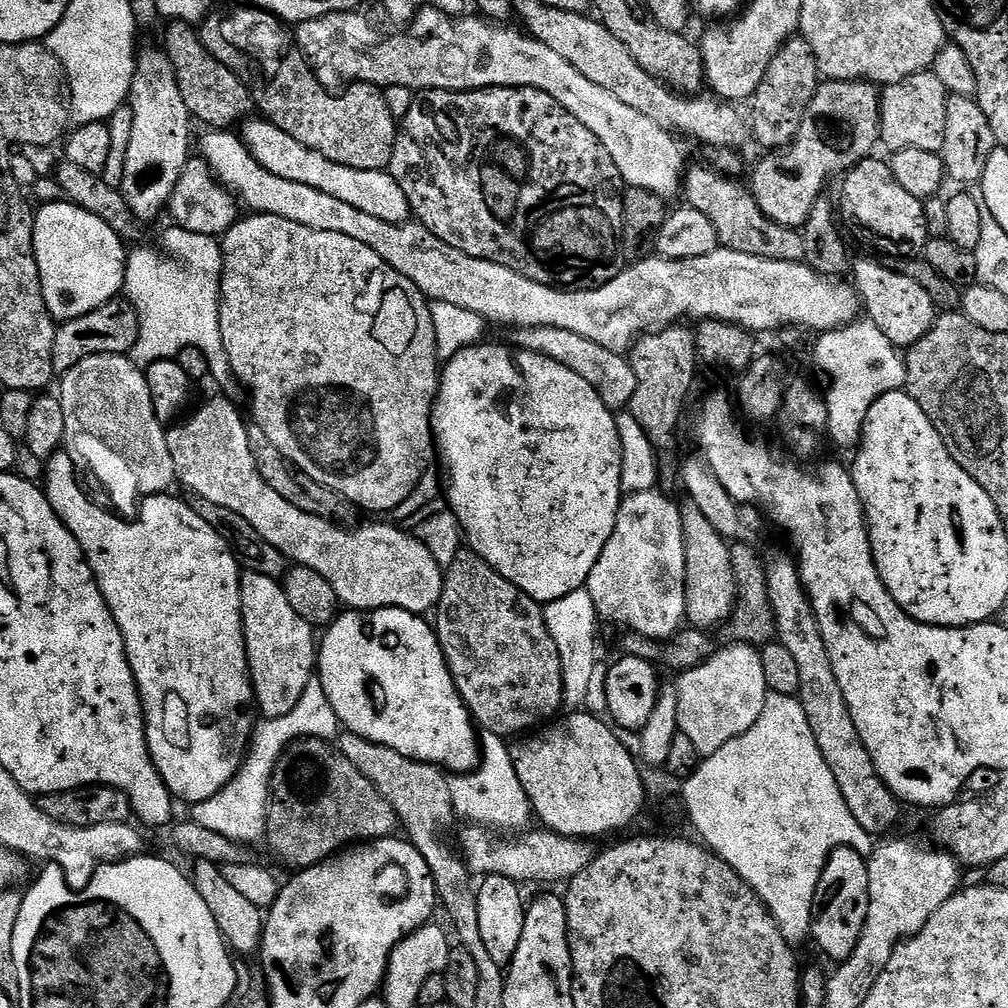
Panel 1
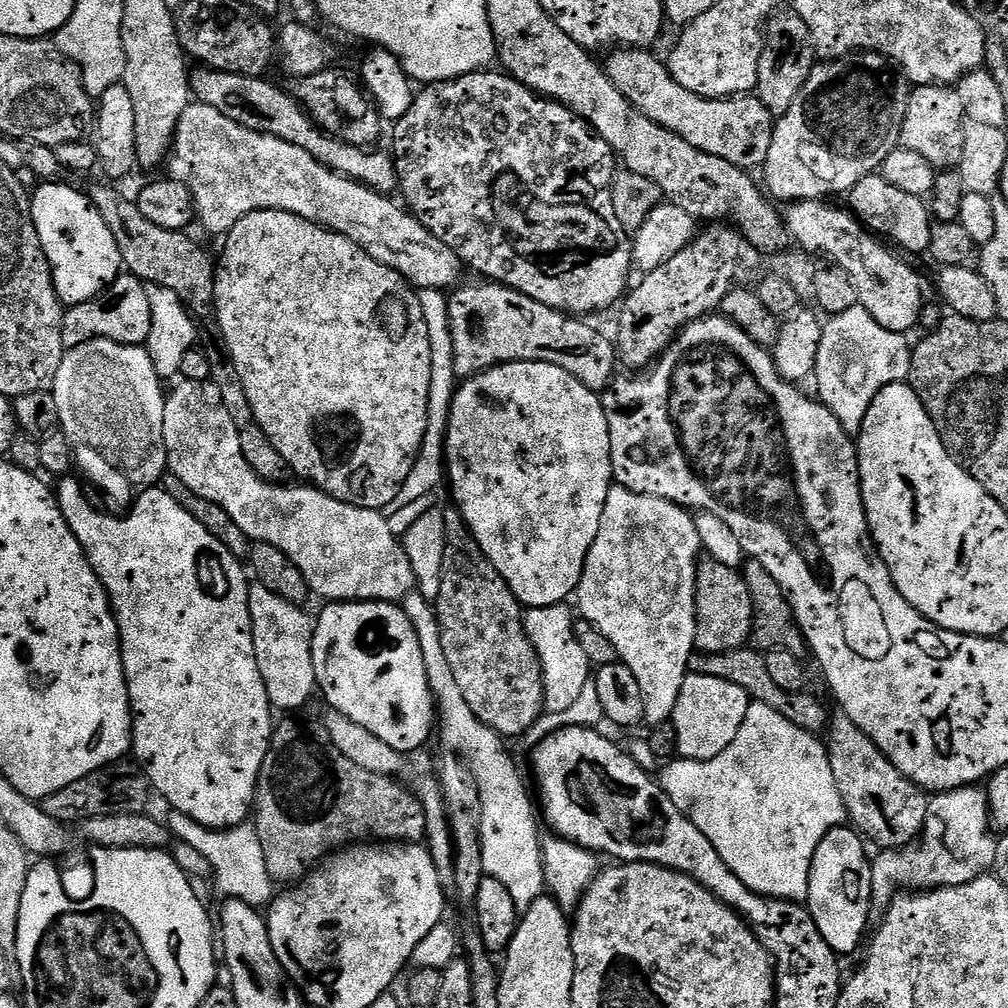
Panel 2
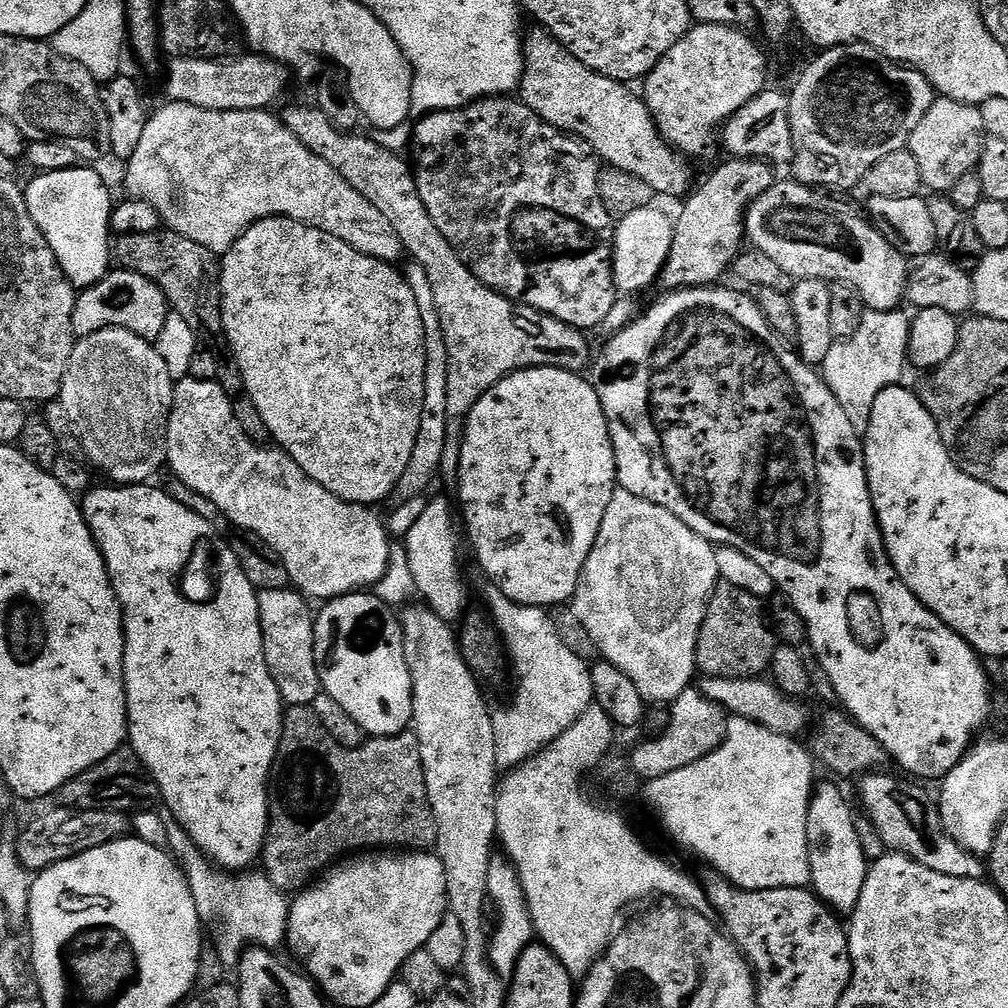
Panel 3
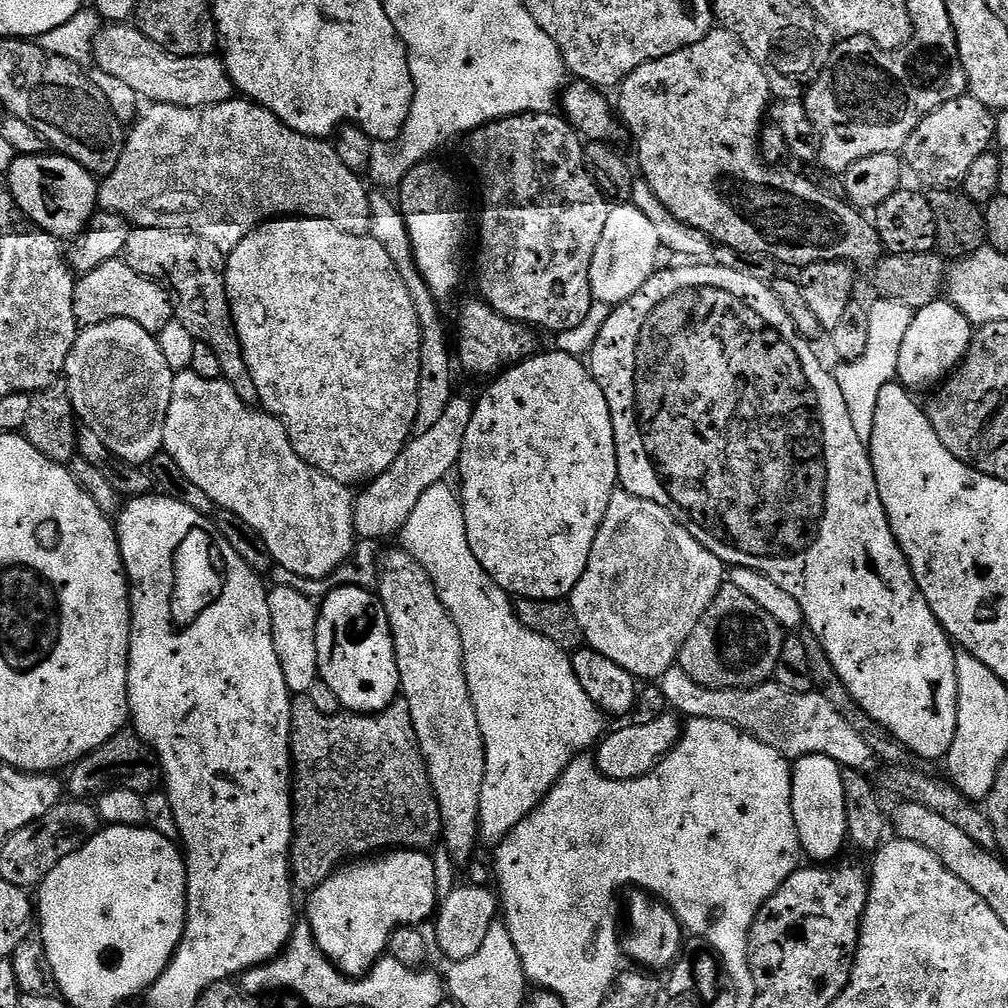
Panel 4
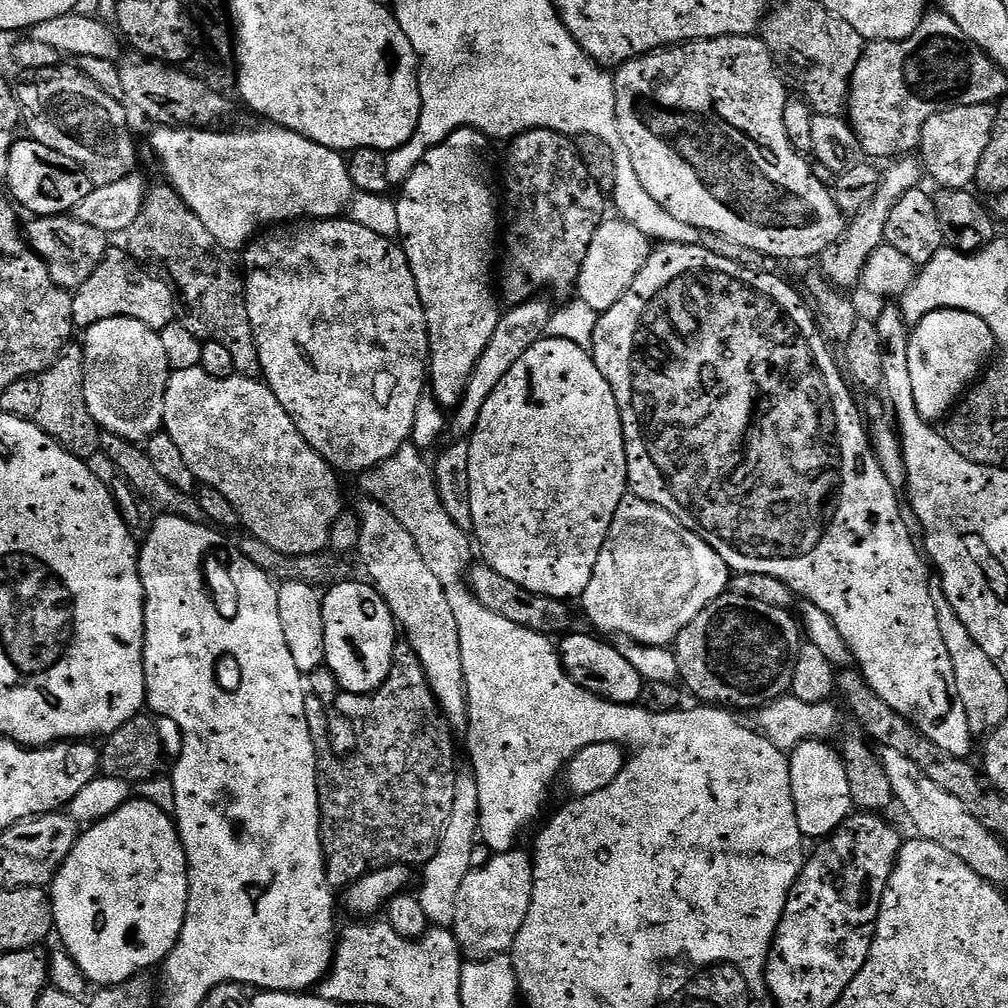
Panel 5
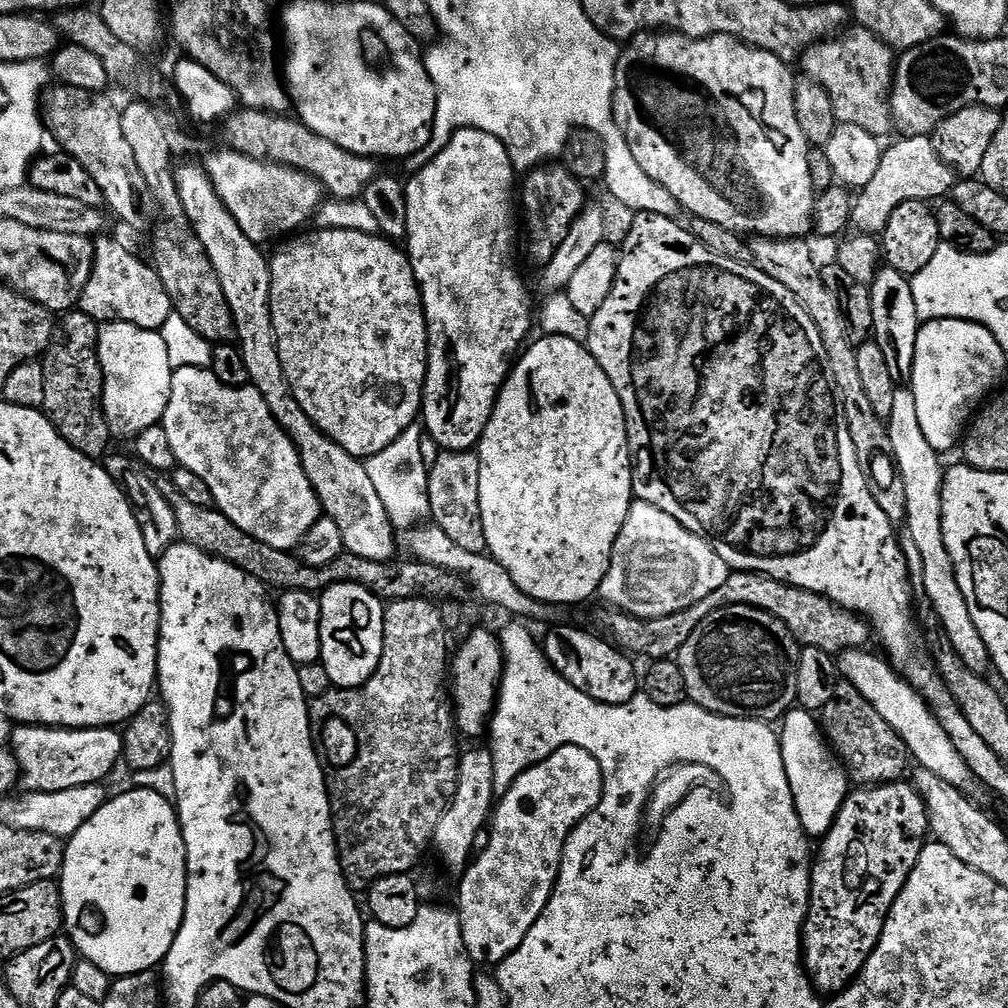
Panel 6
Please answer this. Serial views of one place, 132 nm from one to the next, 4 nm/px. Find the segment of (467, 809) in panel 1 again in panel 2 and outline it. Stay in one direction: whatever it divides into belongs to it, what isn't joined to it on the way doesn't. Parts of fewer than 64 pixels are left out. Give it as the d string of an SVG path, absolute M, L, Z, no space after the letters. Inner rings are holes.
M414 590L404 597L402 607L414 626L419 646L422 648L427 681L430 682L433 700L437 705L438 738L440 736L447 753L459 754L470 765L472 777L478 786L480 845L485 877L502 882L502 885L510 890L518 913L522 914L530 910L534 901L546 892L541 821L538 819L537 809L535 812L522 776L505 746L505 739L486 727L467 705L466 698L451 673L450 662L446 659L440 623L433 603Z

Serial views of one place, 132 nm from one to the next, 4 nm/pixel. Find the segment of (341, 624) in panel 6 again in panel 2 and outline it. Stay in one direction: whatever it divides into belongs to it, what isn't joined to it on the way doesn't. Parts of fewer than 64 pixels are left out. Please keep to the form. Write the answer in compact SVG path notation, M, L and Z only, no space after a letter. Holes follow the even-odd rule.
M361 600L359 602L332 602L320 612L320 617L315 617L312 630L312 661L314 662L314 674L316 675L316 686L319 695L324 695L324 700L328 703L327 707L333 712L346 714L358 726L366 726L374 738L382 738L386 746L394 746L394 750L405 754L416 752L428 739L434 736L434 725L437 723L437 705L433 700L430 682L427 681L426 665L423 661L422 648L419 646L418 636L415 634L414 626L410 618L404 613L403 607L399 603L387 600Z

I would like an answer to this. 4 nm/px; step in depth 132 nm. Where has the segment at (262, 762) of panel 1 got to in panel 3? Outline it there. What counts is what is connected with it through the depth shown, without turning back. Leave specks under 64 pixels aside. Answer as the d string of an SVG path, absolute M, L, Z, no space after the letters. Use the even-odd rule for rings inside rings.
M164 806L159 809L159 814L169 839L167 851L178 861L188 884L192 887L194 906L201 921L213 920L216 924L224 924L224 933L220 936L221 962L235 965L242 949L249 942L256 946L276 946L272 944L278 943L279 940L281 943L288 931L290 907L290 900L285 892L274 886L274 882L270 882L263 871L244 870L237 874L213 864L208 855L196 845L194 838L186 834L178 818L174 818L174 810Z

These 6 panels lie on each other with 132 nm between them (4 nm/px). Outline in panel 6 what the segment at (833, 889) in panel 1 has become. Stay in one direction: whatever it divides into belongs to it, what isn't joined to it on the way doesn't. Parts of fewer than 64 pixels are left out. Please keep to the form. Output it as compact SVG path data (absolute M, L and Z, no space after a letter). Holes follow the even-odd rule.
M793 706L784 713L782 723L784 725L779 725L778 728L782 762L786 766L786 778L794 794L794 806L798 810L802 830L810 838L822 838L831 830L832 823L848 797L848 774L826 743L821 721L813 713Z

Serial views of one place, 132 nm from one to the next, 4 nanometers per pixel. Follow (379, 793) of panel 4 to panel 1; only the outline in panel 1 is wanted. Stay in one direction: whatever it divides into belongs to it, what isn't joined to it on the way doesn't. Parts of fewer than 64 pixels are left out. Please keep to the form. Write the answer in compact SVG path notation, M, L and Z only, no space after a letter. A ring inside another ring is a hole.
M295 740L278 758L268 783L266 845L291 870L320 864L357 842L395 837L400 827L390 802L329 741Z

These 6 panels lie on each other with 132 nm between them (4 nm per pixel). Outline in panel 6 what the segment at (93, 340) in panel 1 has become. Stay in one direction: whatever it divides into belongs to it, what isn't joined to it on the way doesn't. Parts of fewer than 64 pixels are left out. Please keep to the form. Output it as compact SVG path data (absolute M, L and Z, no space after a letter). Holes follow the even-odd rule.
M97 239L92 249L92 273L80 295L79 311L97 322L133 324L157 331L174 314L166 286L162 286L151 263L143 264L126 245L104 239Z

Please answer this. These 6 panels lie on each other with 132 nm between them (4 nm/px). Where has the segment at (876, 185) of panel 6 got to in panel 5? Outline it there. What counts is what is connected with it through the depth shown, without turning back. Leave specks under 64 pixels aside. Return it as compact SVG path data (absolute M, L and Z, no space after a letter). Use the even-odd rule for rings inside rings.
M900 158L889 164L892 165L888 169L886 167L883 169L880 185L872 201L859 214L851 217L843 236L829 248L824 249L818 257L819 271L823 272L828 281L838 289L849 290L848 288L860 284L860 275L864 273L870 254L874 254L874 250L878 250L884 243L886 218L890 216L890 210L896 205L898 198L902 198L902 194L906 194L911 188L921 187L922 168L915 159Z

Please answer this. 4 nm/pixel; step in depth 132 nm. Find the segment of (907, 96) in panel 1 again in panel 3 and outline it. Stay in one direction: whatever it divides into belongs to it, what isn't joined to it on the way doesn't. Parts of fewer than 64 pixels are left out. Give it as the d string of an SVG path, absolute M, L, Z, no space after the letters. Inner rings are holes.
M937 98L926 110L918 126L908 134L907 151L914 154L918 170L922 170L922 185L936 194L951 193L955 183L980 163L986 133L979 107L957 100Z

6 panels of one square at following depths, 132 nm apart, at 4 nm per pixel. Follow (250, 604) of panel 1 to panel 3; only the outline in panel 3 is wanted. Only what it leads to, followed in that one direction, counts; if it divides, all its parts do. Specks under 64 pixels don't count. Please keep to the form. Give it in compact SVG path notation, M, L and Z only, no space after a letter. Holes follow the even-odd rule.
M291 587L259 593L260 621L266 662L285 705L315 705L322 694L316 665L316 622L314 608L301 593Z

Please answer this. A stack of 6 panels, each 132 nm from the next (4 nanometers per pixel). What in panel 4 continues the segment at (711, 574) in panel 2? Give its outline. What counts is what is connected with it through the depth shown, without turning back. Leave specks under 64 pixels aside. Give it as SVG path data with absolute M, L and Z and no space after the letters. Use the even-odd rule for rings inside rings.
M728 582L710 602L690 638L686 638L678 667L686 670L694 682L714 690L756 688L775 677L778 654L782 654L785 639L786 629L774 622L758 602Z

